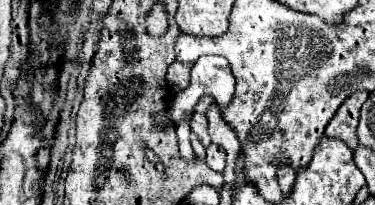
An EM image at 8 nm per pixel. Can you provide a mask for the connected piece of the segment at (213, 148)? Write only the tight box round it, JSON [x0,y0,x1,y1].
[206,145,226,171]

